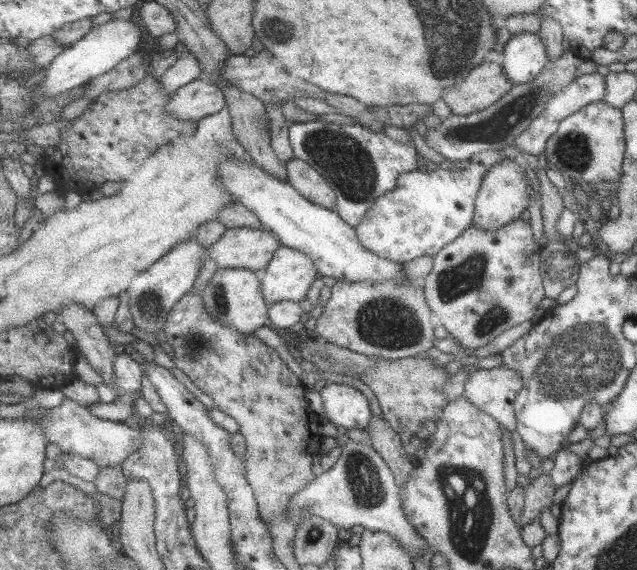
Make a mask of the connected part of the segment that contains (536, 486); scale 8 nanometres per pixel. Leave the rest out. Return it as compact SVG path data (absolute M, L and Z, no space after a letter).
M548 472L539 473L538 477L530 480L524 487L524 504L521 513L521 522L526 524L540 514L544 507L552 503L556 485L551 481Z

